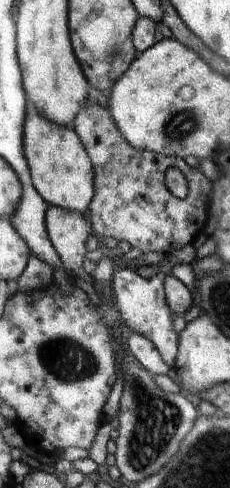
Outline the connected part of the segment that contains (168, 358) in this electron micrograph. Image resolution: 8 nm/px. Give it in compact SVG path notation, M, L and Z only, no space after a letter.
M116 267L110 283L115 307L128 329L136 334L144 335L156 347L164 364L172 368L178 353L179 333L174 329L175 316L166 302L165 277L163 273L158 273L151 279L144 279L135 270Z

